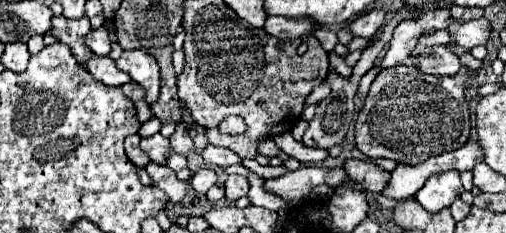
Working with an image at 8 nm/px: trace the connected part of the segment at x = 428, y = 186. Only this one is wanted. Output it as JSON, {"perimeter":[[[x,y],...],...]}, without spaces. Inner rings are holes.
{"perimeter":[[[444,171],[442,175],[432,175],[416,193],[416,199],[426,211],[438,213],[444,207],[450,207],[460,197],[462,191],[464,187],[460,181],[460,173]]]}

